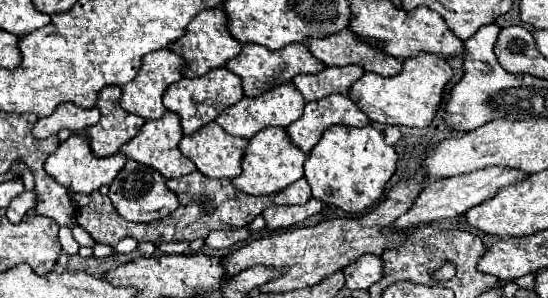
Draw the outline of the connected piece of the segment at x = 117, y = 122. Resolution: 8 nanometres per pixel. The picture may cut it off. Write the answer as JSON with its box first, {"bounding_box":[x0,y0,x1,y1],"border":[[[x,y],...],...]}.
{"bounding_box":[87,86,145,158],"border":[[[107,86],[99,92],[97,108],[101,110],[101,120],[95,126],[87,128],[91,150],[99,158],[119,152],[119,148],[131,138],[135,138],[139,128],[145,124],[143,118],[125,112],[119,100],[119,86]]]}

